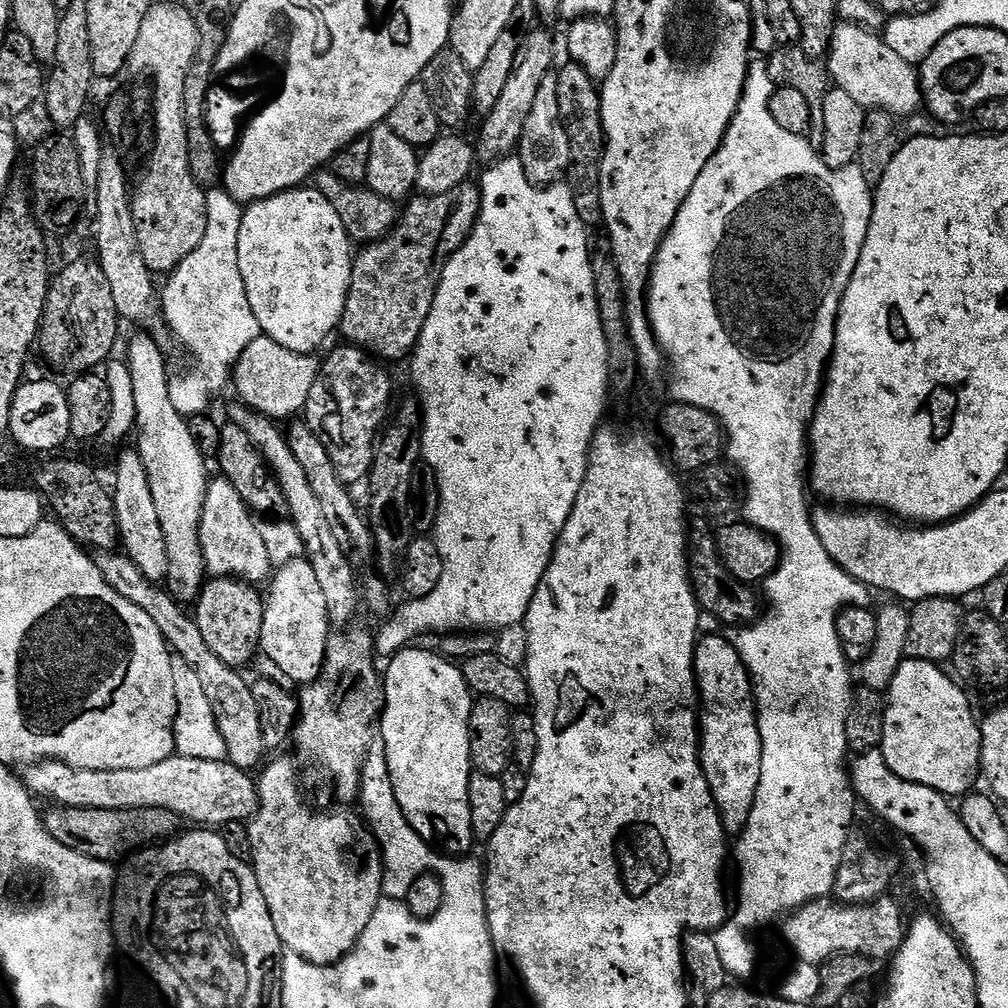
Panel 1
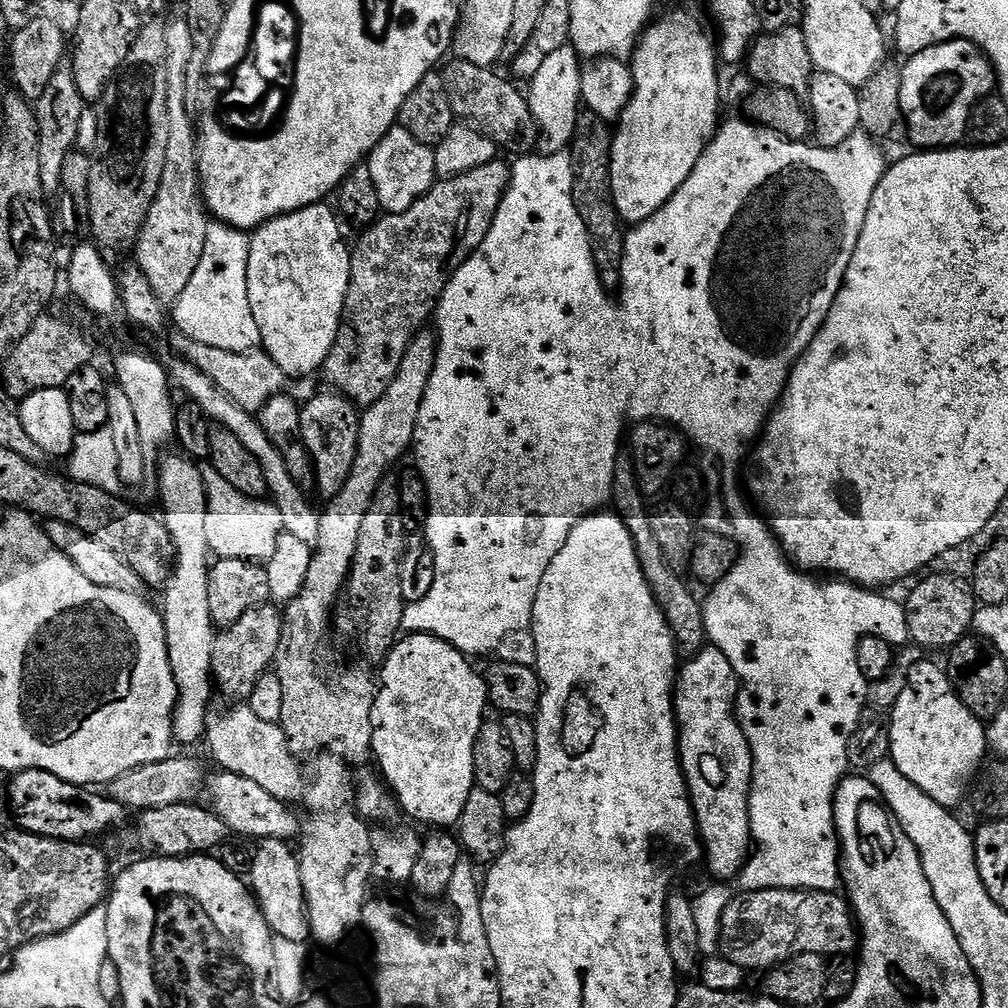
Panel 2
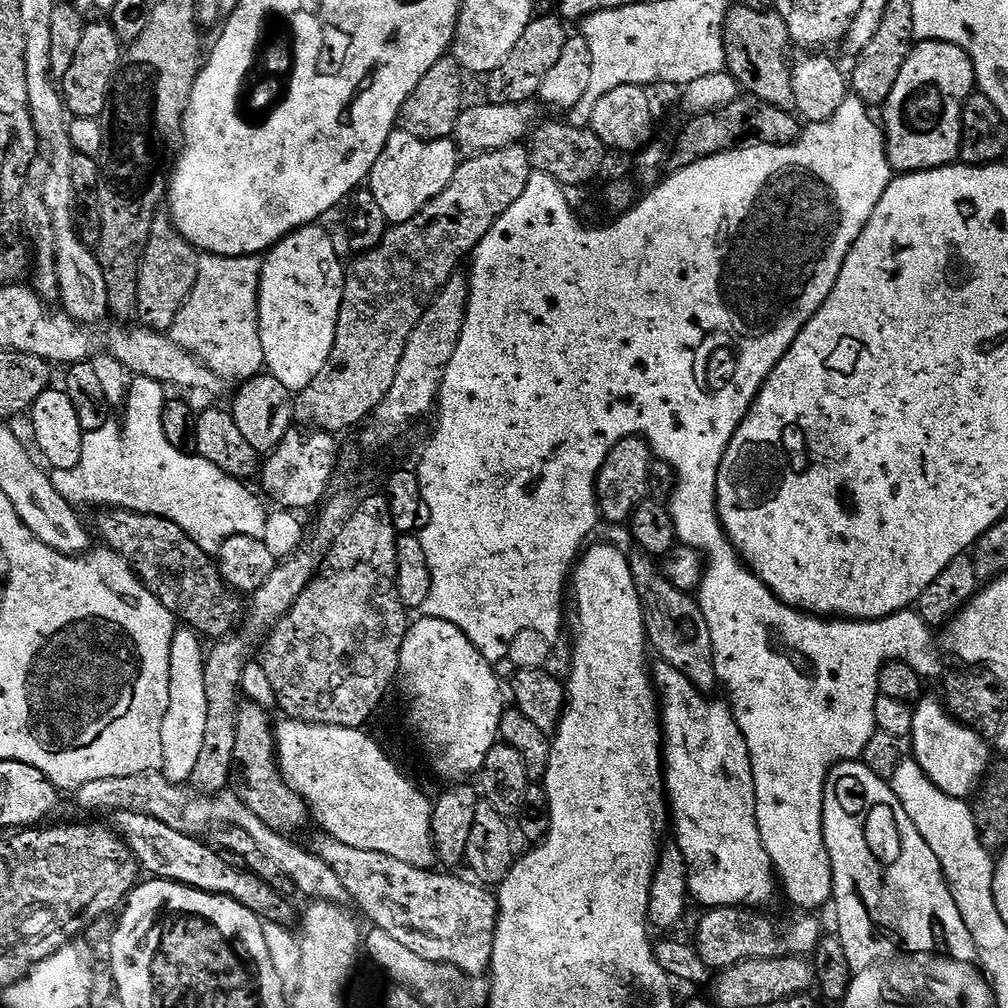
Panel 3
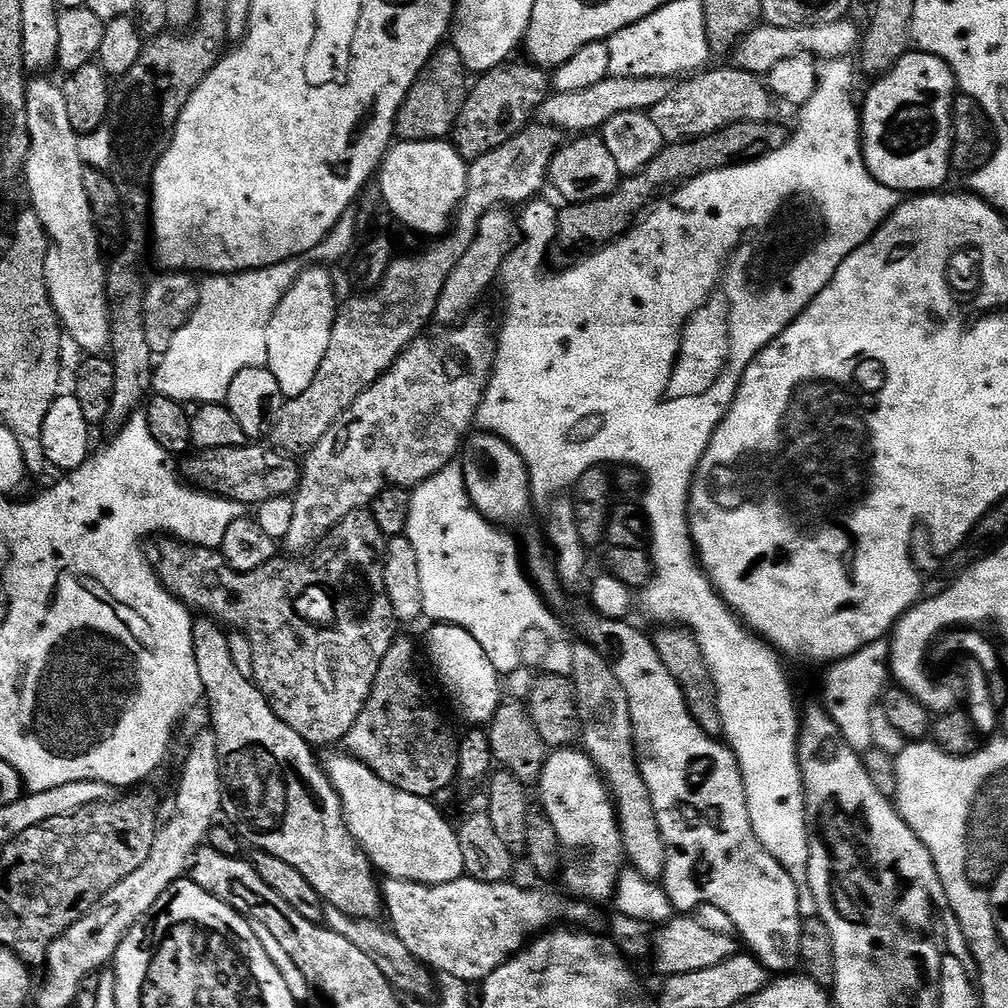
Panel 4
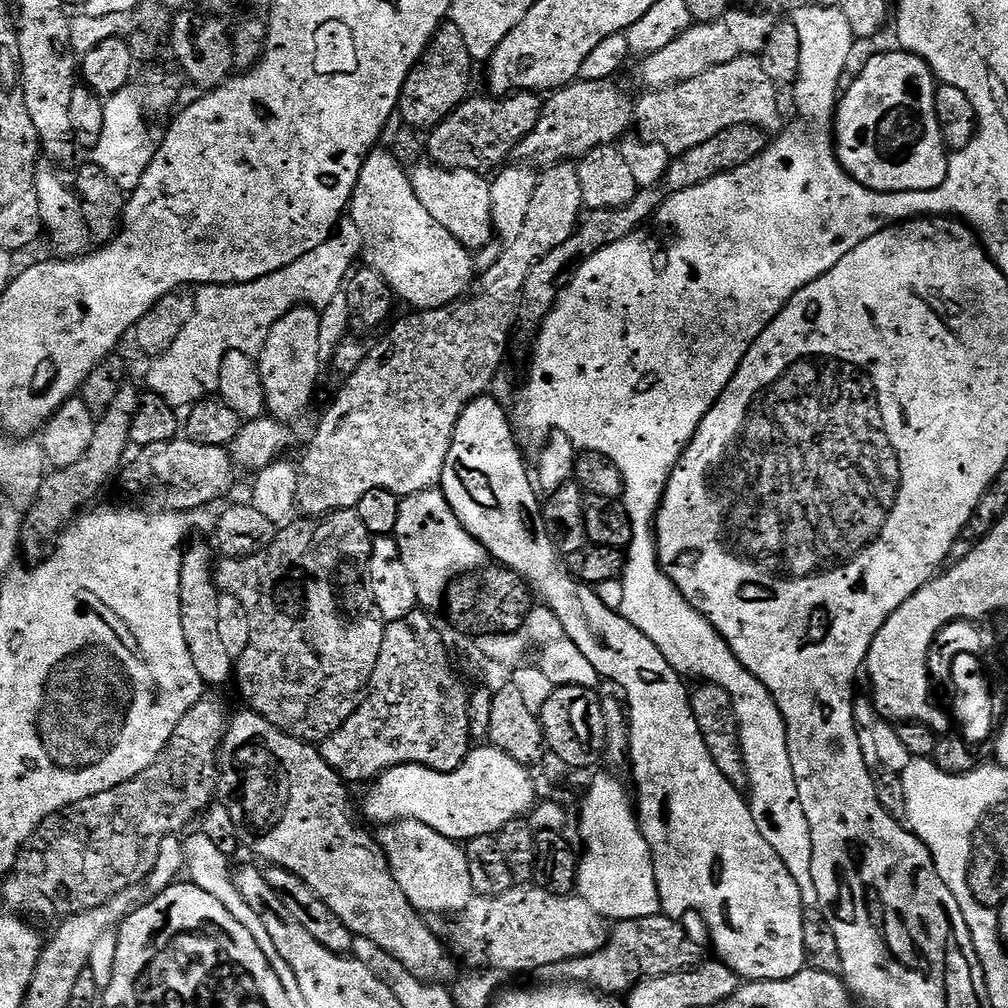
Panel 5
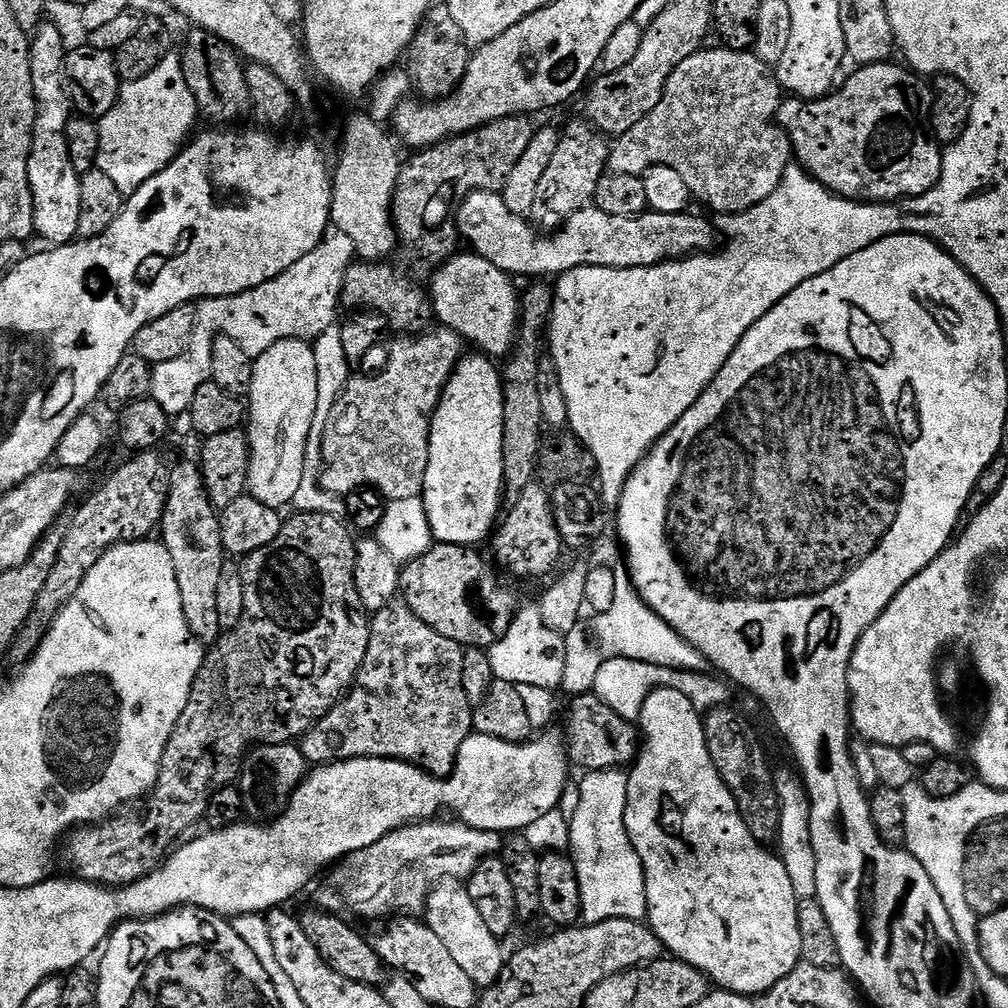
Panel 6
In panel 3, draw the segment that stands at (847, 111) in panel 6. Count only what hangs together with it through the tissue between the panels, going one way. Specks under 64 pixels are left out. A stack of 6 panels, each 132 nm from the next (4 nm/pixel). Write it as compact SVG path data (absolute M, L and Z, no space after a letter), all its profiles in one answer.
M921 40L913 47L902 66L901 74L894 83L887 101L882 105L884 112L884 146L886 164L893 173L925 172L931 168L946 168L960 159L960 135L962 134L962 110L966 98L976 88L976 71L972 59L958 46L941 40Z

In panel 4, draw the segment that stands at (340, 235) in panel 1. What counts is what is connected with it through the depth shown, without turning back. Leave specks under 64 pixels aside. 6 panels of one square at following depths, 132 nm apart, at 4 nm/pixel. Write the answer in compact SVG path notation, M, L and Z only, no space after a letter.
M305 267L290 290L278 302L274 314L268 323L268 333L264 335L266 367L278 378L282 394L286 398L300 396L302 390L310 390L322 358L326 358L326 346L330 346L330 334L336 321L338 299L336 288L332 285L332 276L327 267Z

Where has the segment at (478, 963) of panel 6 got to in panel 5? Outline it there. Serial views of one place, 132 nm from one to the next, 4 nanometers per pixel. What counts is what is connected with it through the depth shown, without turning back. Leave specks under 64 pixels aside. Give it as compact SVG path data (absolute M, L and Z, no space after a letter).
M400 820L398 823L385 825L379 832L381 834L378 834L378 843L387 854L388 867L394 874L394 880L417 912L428 916L429 913L438 914L448 910L464 911L475 897L475 892L465 849L457 841L438 834L418 820Z

